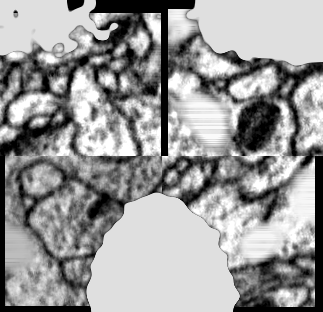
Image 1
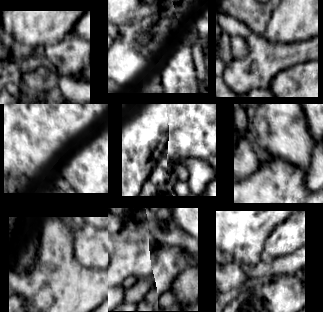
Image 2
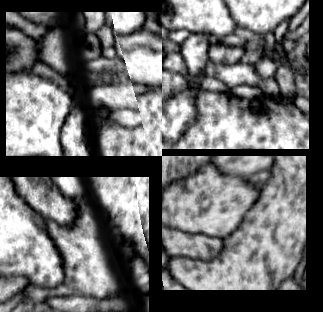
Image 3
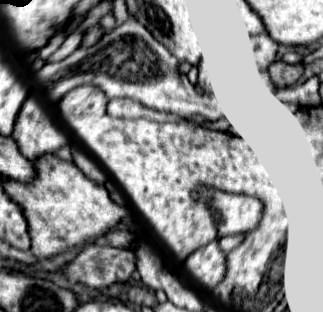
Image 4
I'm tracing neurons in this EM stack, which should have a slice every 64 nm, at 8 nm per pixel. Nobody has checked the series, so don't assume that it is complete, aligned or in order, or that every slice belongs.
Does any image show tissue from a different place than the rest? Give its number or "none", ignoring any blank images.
none

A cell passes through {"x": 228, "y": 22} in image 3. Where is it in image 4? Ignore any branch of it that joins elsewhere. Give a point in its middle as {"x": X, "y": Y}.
{"x": 168, "y": 12}

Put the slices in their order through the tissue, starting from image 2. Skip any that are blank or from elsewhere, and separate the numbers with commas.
2, 4, 3, 1

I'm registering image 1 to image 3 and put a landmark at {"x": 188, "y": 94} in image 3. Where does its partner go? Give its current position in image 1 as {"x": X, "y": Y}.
{"x": 94, "y": 122}

